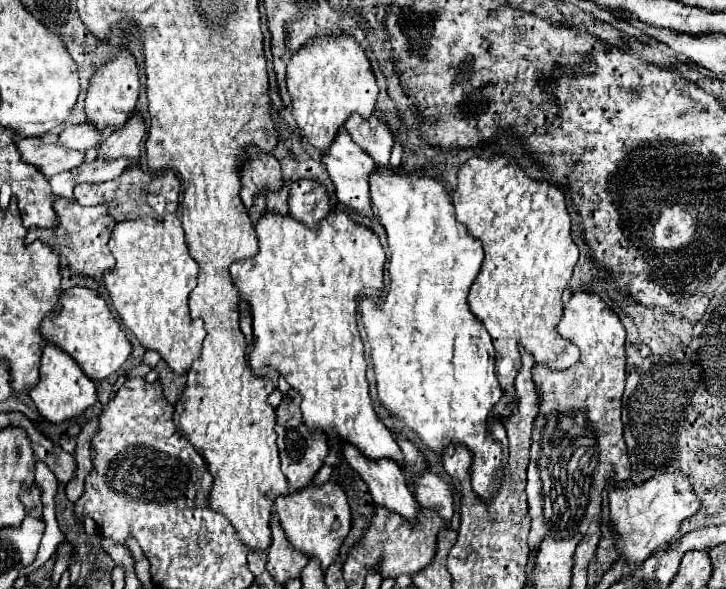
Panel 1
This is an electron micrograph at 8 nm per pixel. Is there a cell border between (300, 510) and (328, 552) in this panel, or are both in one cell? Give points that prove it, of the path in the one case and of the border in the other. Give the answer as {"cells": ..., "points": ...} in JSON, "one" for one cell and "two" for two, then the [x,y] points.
{"cells":"one","points":[[296,534],[316,537]]}

